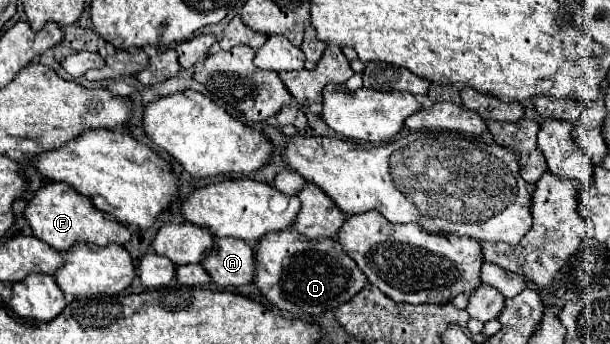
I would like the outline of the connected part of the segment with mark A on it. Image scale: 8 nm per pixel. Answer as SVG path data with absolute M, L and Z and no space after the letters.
M221 237L201 265L221 287L249 285L255 279L255 247L243 239Z

